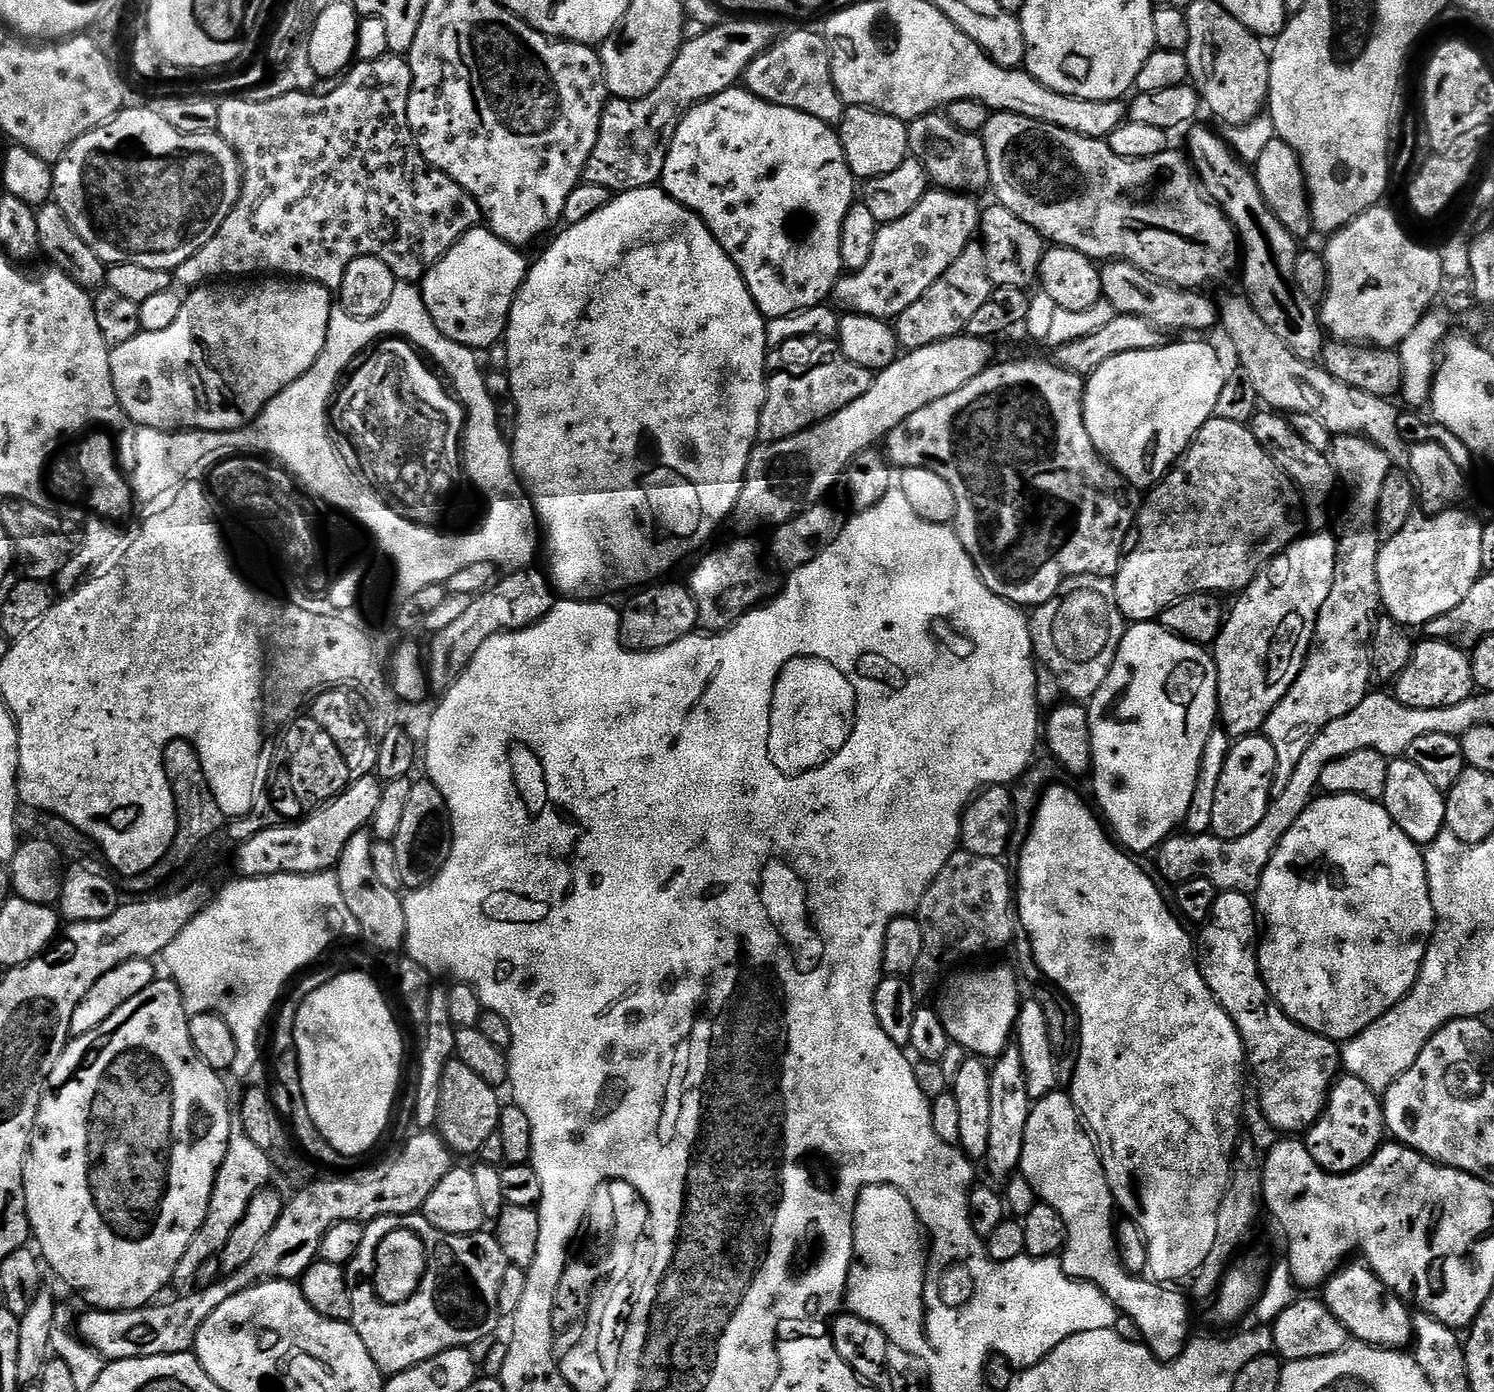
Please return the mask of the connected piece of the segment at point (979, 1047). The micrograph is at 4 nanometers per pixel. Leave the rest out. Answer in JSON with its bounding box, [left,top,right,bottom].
[938,968,1021,1058]

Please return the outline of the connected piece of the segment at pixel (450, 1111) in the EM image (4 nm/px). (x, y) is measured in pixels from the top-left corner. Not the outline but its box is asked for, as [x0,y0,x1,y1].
[438,1058,502,1153]

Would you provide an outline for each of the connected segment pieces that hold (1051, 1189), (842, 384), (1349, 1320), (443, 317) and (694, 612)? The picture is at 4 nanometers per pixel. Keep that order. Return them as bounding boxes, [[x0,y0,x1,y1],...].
[[1019,1090,1190,1362],[758,343,874,444],[1322,1262,1413,1350],[422,227,530,350],[620,582,698,652]]

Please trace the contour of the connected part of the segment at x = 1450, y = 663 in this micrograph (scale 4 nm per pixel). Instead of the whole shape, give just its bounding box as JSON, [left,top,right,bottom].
[1394,638,1477,710]

